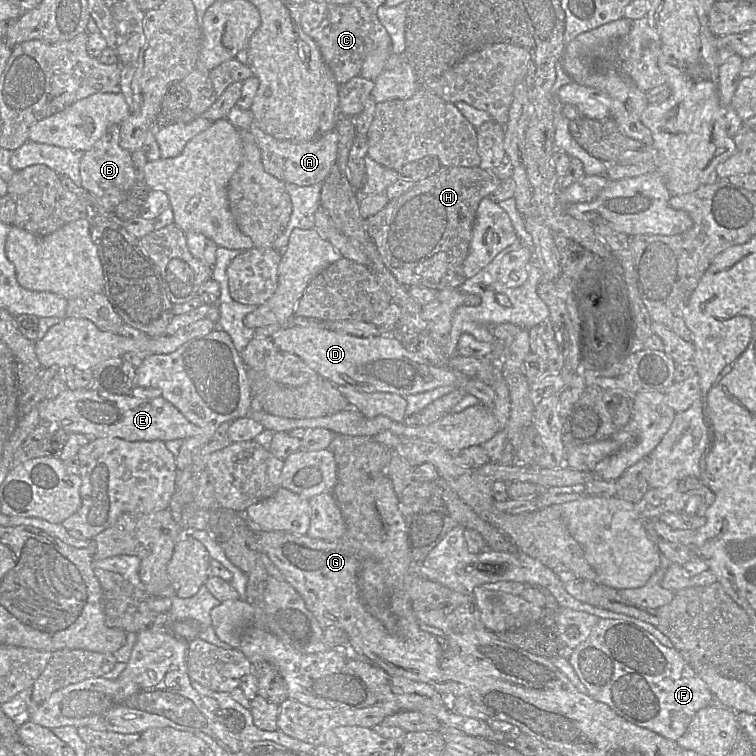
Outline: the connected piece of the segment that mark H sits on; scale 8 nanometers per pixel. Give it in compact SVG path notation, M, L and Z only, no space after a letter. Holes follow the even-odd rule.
M441 167L434 175L429 176L421 181L416 182L414 187L410 189L408 192L405 194L401 195L398 198L390 200L390 202L386 205L384 209L376 213L375 215L369 217L366 219L367 222L367 230L374 241L377 250L385 264L385 266L388 268L388 270L395 276L395 278L405 285L406 287L411 287L411 286L417 286L417 287L424 287L424 288L429 288L429 289L435 289L435 290L443 290L443 289L448 289L448 288L460 288L461 285L466 281L466 277L464 274L464 261L468 255L469 252L469 245L472 237L472 229L473 225L475 222L476 218L476 212L479 206L480 201L485 198L489 197L494 193L494 191L499 187L501 184L501 180L499 180L492 172L491 170L484 170L480 167L472 167L472 168L467 168L467 167ZM439 252L445 252L449 259L448 259L448 266L447 266L447 271L445 275L441 278L440 281L438 282L432 282L427 280L426 278L423 278L419 275L416 274L415 268L425 260L431 258L435 254Z

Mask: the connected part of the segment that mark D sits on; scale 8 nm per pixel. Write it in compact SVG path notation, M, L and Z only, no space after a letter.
M315 321L309 323L309 325L283 328L272 335L271 339L280 350L299 356L319 376L329 380L336 386L343 386L365 393L389 392L403 397L441 386L455 386L465 388L467 393L475 396L479 403L485 407L491 408L495 399L495 391L487 383L477 378L467 377L449 367L432 365L415 353L407 350L400 341L391 335L357 337L326 329L321 325L320 321Z

